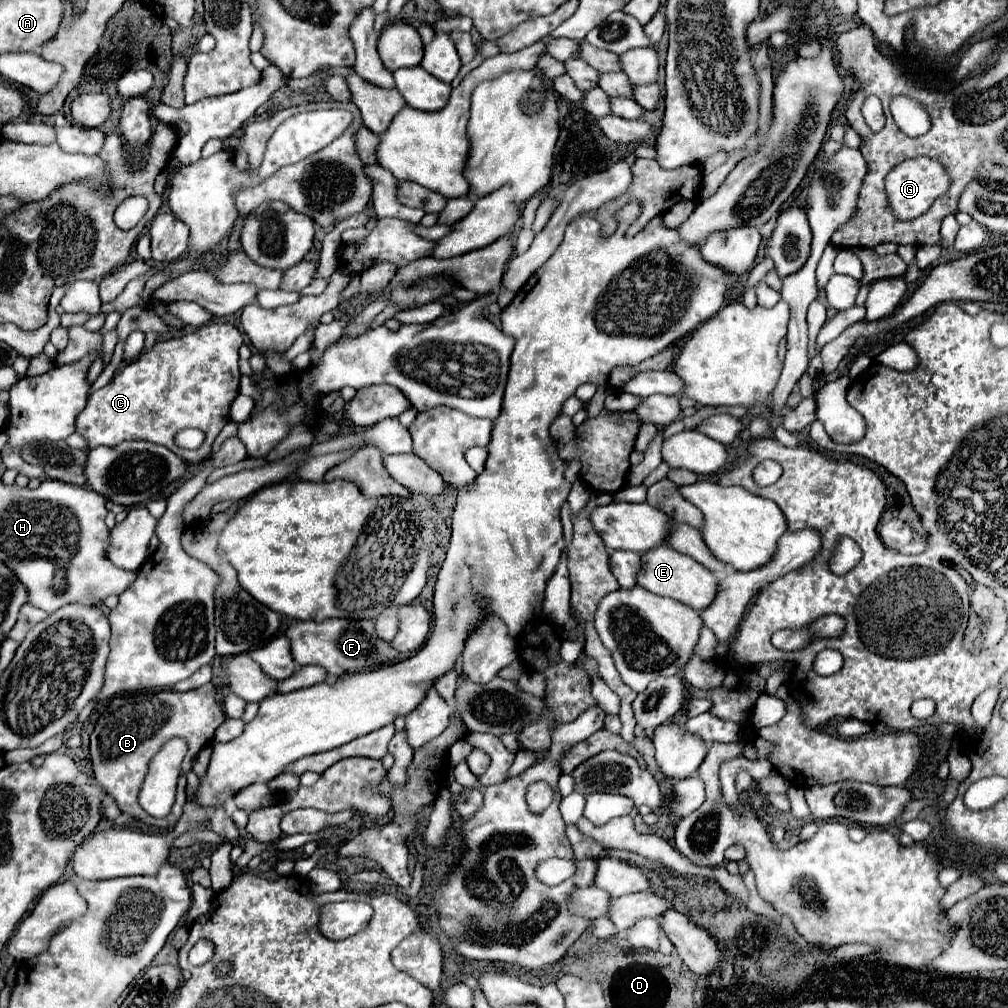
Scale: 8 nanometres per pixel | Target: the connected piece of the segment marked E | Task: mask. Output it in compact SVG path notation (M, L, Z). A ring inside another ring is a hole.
M660 545L652 551L646 551L640 557L642 557L642 565L640 565L640 575L636 579L640 587L644 587L650 593L656 593L660 597L676 599L676 601L680 601L696 611L700 611L712 603L716 589L718 589L718 579L714 577L714 573L710 569L696 563L692 557L682 555L666 545Z

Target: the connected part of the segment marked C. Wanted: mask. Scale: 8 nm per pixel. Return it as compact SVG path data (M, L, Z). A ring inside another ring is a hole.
M208 323L182 337L158 341L150 353L144 353L138 359L130 361L124 369L120 369L112 377L112 381L106 387L90 395L84 411L76 417L76 433L86 437L90 449L100 445L114 447L128 439L144 439L168 447L178 457L190 463L198 463L206 459L212 451L214 439L218 437L222 427L230 421L228 411L238 395L238 383L240 383L238 349L242 343L244 343L242 333L234 325L226 325L226 323ZM186 427L196 427L206 435L204 443L196 451L180 449L174 445L174 435Z

